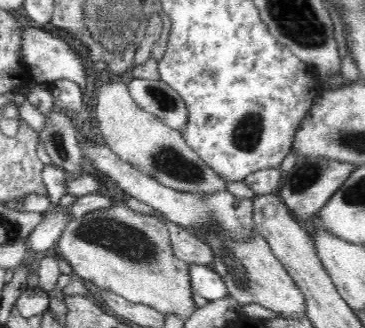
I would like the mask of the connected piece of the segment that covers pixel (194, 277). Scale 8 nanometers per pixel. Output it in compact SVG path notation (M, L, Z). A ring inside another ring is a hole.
M191 264L188 271L192 292L197 292L208 302L224 298L225 294L229 294L225 281L214 269L208 266L194 266Z

